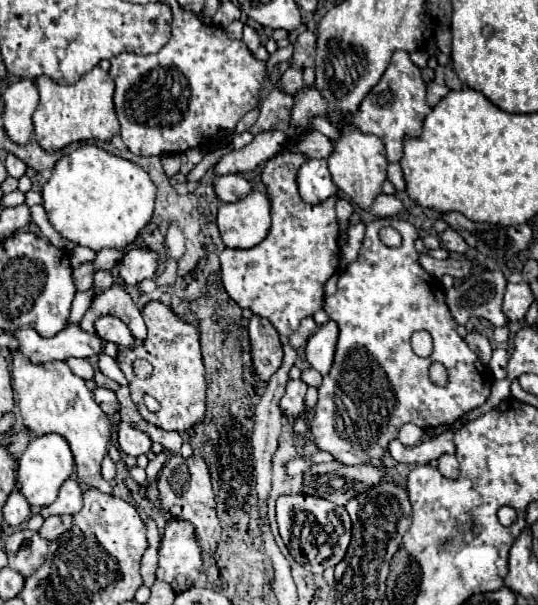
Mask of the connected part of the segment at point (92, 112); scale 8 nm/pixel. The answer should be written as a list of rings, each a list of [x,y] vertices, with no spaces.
[[[94,67],[90,73],[86,73],[76,85],[60,85],[42,75],[36,79],[36,87],[40,91],[40,105],[34,113],[34,133],[38,145],[46,153],[54,153],[70,143],[88,139],[110,143],[110,139],[120,133],[120,123],[112,103],[114,81],[100,67]]]

